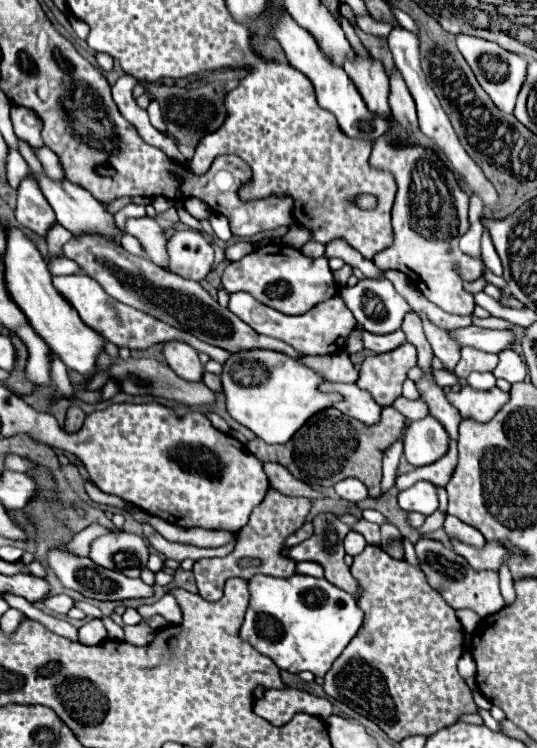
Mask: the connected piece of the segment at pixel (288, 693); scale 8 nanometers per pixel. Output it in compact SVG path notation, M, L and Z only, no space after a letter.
M265 690L259 700L255 700L255 712L269 720L275 726L287 724L295 712L309 712L317 714L323 720L331 716L331 702L327 698L313 696L303 690Z

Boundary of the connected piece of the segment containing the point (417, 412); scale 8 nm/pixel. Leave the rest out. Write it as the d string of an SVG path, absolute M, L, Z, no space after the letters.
M399 396L395 402L393 402L393 408L397 412L401 412L405 418L409 420L417 420L417 418L423 418L427 416L427 408L421 400L407 400L403 396Z

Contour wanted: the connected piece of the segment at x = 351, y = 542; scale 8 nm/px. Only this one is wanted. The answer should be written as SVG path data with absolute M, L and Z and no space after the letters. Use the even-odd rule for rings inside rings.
M351 530L351 532L345 536L345 552L351 554L351 556L357 556L365 546L367 546L367 542L365 542L363 534L359 534L359 532Z

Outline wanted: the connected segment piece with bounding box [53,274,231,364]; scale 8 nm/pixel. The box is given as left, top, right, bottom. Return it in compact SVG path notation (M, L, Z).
M71 274L71 276L53 276L53 286L67 298L67 302L79 312L81 320L93 328L95 332L101 332L101 336L105 336L107 342L115 344L117 348L149 348L153 344L159 344L159 342L169 342L169 340L183 340L183 342L189 342L189 346L193 346L197 352L205 352L209 354L211 360L219 362L219 364L225 364L227 358L231 354L227 354L225 350L217 348L217 346L209 346L201 340L197 340L193 334L189 332L181 332L179 328L173 328L169 324L165 324L163 320L157 320L145 312L139 312L137 308L131 308L127 304L121 304L117 302L115 298L111 298L101 286L97 280L85 276L85 274Z

